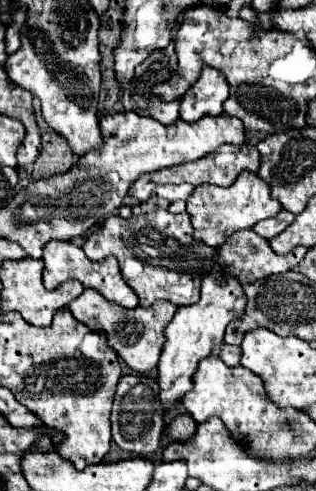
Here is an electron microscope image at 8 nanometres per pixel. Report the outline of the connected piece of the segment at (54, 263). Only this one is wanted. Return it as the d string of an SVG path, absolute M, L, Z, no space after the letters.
M51 241L43 247L43 261L45 261L45 271L43 271L45 289L57 289L57 285L61 285L63 281L75 279L75 281L81 281L83 287L97 289L105 299L119 303L121 307L133 309L139 303L135 291L131 291L131 287L127 287L127 283L123 283L115 257L105 257L103 261L91 261L91 259L87 259L87 255L81 247L69 243L69 241Z

